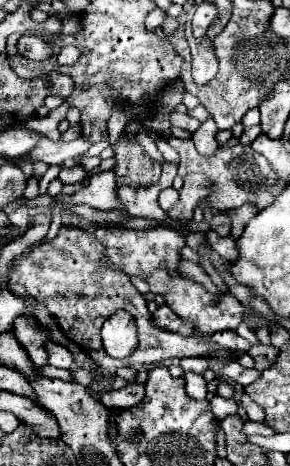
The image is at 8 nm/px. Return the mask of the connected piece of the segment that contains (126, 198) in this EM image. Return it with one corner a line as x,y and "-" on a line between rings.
151,185
151,187
117,187
117,195
123,201
123,209
131,217
145,217
145,219
167,219
167,213
159,207
157,195
161,187

